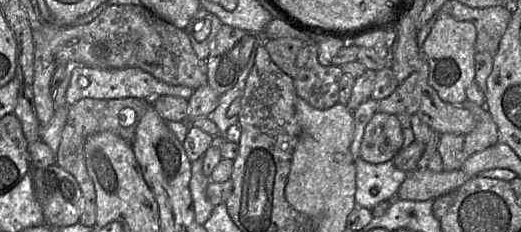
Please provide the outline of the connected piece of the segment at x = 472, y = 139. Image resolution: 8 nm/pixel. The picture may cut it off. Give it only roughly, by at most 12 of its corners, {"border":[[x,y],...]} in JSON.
{"border":[[466,100],[475,117],[468,134],[441,134],[442,169],[460,169],[473,154],[500,142],[484,106]]}

